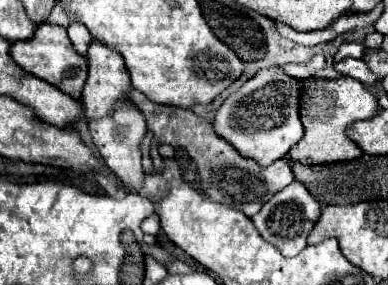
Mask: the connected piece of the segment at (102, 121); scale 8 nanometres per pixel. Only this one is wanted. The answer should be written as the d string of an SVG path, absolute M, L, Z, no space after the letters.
M93 39L87 49L87 63L89 77L83 89L83 105L91 137L107 167L117 175L117 179L133 191L139 191L145 181L145 171L141 167L141 141L147 129L143 115L135 109L131 101L127 101L127 89L131 89L131 81L125 69L125 61L111 47L101 45L101 41Z

